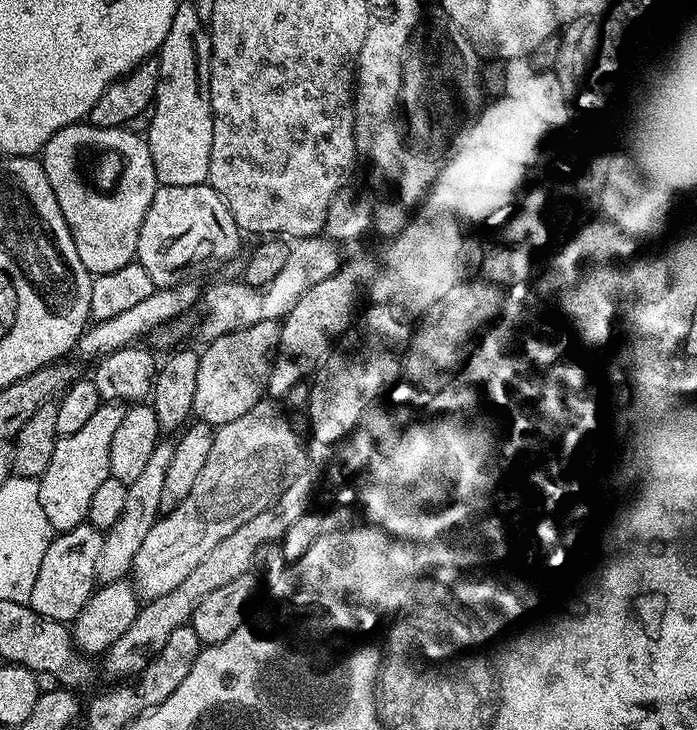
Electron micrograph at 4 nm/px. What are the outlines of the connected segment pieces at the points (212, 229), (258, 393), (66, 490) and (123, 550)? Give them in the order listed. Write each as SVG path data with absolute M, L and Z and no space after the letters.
M205 182L198 186L160 186L157 187L146 210L146 216L142 218L135 263L140 264L146 270L146 274L150 274L156 288L168 288L172 284L181 283L182 276L176 271L194 263L195 260L208 260L211 256L216 260L230 259L239 250L240 239L240 228L234 222L226 202L222 202L222 198L212 189L211 184Z
M271 320L258 322L254 326L246 326L207 341L200 352L192 416L199 423L219 426L234 422L234 418L242 418L246 410L265 399L272 357L279 337L279 323Z
M102 402L82 430L57 439L54 454L50 454L50 466L38 477L38 502L42 502L42 510L57 533L68 532L87 521L90 501L110 475L110 438L122 422L124 409L125 405L119 402Z
M161 440L156 444L154 451L150 454L149 461L146 462L145 469L138 473L138 478L128 485L126 490L126 502L122 505L122 518L114 522L104 532L102 542L102 554L98 554L98 566L96 574L100 584L109 584L115 580L125 579L132 571L134 554L138 554L138 546L142 546L146 534L150 534L150 526L154 526L160 519L160 491L162 481L166 476L166 469L170 466L173 458L175 443L173 441Z

